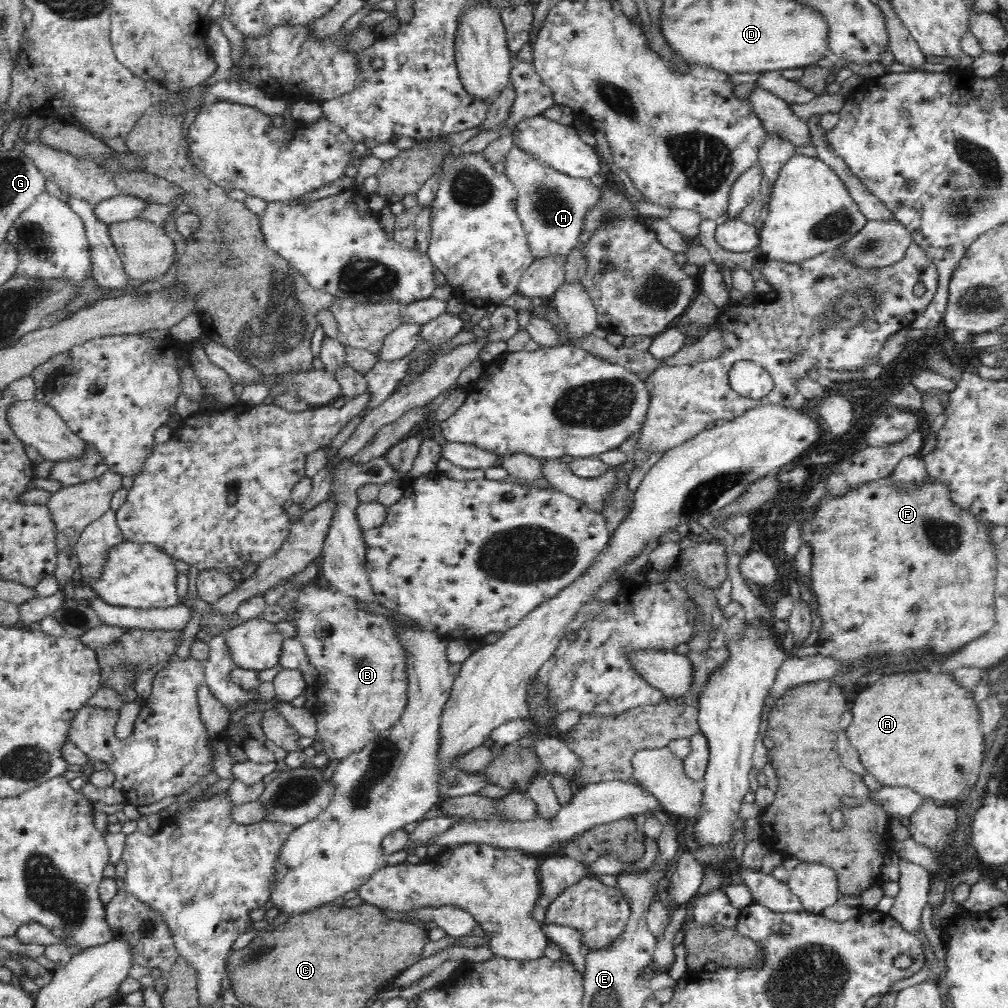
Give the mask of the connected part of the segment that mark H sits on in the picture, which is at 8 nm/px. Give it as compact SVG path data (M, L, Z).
M516 144L505 156L503 173L516 191L516 212L526 231L533 260L568 258L585 239L586 218L604 198L602 187L593 185L590 179L564 174L539 160L536 153Z

